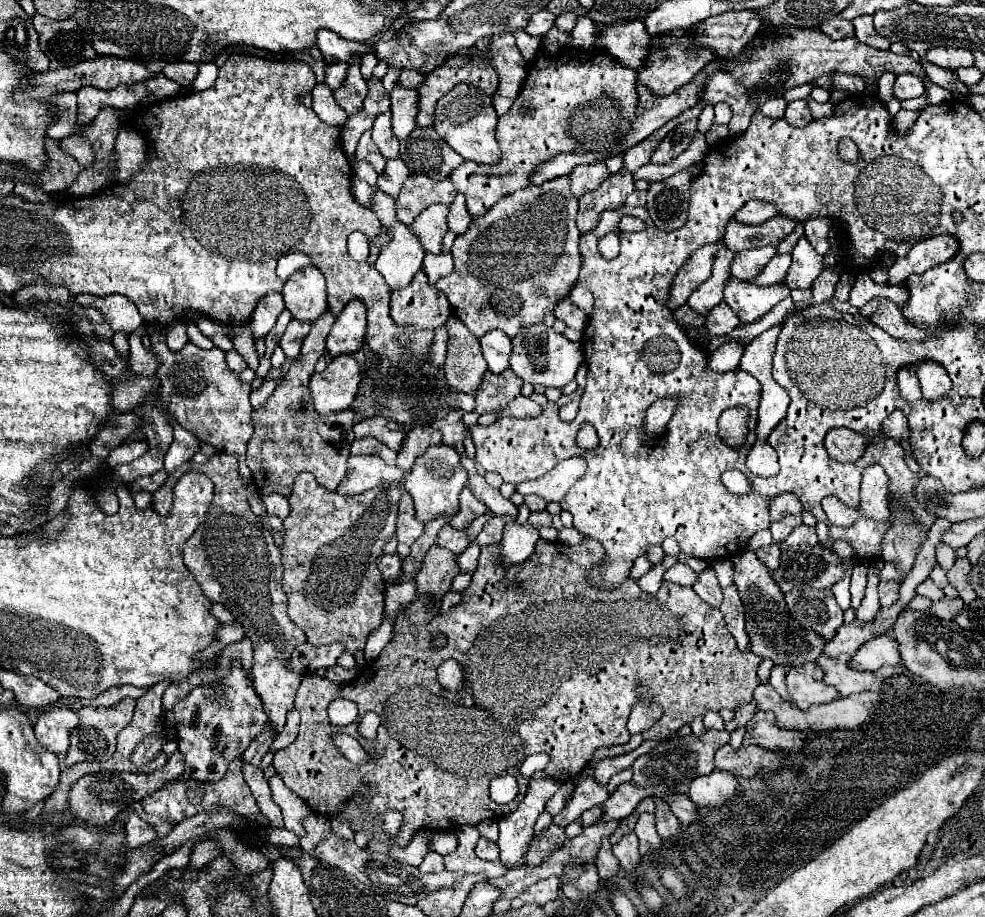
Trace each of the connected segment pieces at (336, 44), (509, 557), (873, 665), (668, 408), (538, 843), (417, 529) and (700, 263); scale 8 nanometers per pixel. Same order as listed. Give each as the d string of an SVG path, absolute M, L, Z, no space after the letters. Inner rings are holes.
M319 30L317 32L317 46L319 46L319 50L321 50L327 64L349 62L353 52L361 52L361 54L369 52L367 46L363 46L359 42L343 40L341 36L337 36L335 32L329 32L329 30Z
M515 520L505 524L501 540L501 560L503 564L521 564L525 562L539 540L539 532L529 524L519 524Z
M877 636L865 642L863 648L857 650L855 656L851 658L851 668L869 670L869 672L875 672L883 666L899 666L899 664L901 664L901 656L897 642L889 636Z
M669 396L669 398L665 398L665 400L661 398L653 406L649 406L647 418L645 418L645 430L647 430L649 436L657 438L657 436L663 434L663 430L669 424L669 420L671 420L677 404L679 404L679 398L671 398Z
M555 824L549 826L545 832L541 832L537 838L531 840L529 850L527 850L527 862L533 866L543 864L555 850L559 850L565 842L565 832L563 828L557 828Z
M403 492L403 498L399 502L399 516L397 516L397 554L401 558L405 558L409 554L411 544L421 536L423 532L423 524L415 520L415 508L413 508L413 500L407 492Z
M697 250L691 254L689 262L681 272L675 274L675 280L671 284L671 298L669 298L669 310L677 310L687 302L691 292L703 284L711 276L711 256Z

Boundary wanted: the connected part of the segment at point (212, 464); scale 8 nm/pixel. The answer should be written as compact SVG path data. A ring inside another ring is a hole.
M217 454L211 456L207 464L201 464L203 468L199 472L213 472L213 484L215 484L215 500L211 504L211 530L209 530L209 550L205 550L203 546L187 546L183 550L183 562L189 568L189 572L195 576L195 580L199 582L199 586L203 588L205 596L211 602L221 602L223 606L227 606L231 610L231 614L237 618L237 622L241 622L245 636L251 638L253 642L253 686L257 690L257 694L263 700L263 710L269 718L269 724L273 726L273 732L279 734L285 726L285 714L289 710L293 710L293 700L295 700L295 692L301 684L301 674L291 672L289 670L289 658L293 648L297 648L299 644L305 642L305 634L291 622L291 618L287 616L287 596L283 592L281 586L281 576L283 576L283 564L281 564L281 550L275 546L273 536L265 530L265 526L261 524L261 520L251 512L249 508L249 488L243 488L243 482L239 478L237 472L237 458L229 456L229 454ZM221 518L225 518L225 530L213 530L213 528L221 528Z

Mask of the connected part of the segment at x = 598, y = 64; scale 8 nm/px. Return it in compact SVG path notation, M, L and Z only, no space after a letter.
M567 46L555 56L537 56L529 70L527 78L521 86L521 92L511 106L511 110L503 116L499 116L497 122L497 142L503 152L501 162L497 166L483 166L475 162L465 162L461 168L455 168L449 174L449 180L453 182L455 190L461 192L467 198L467 210L471 216L481 216L485 214L499 198L507 196L509 192L521 190L529 186L529 172L559 152L601 152L607 154L609 150L617 148L621 138L625 136L627 128L635 122L635 104L637 104L637 72L631 68L625 68L617 64L611 56L603 54L601 50L591 50L585 52L583 48L573 48Z

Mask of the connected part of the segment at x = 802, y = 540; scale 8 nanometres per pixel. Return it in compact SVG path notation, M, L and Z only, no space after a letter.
M799 526L799 528L795 528L789 536L787 536L787 540L783 542L783 546L781 546L781 550L787 550L787 548L791 548L791 546L801 546L801 544L817 544L817 534L815 534L815 528L809 528L809 526Z

